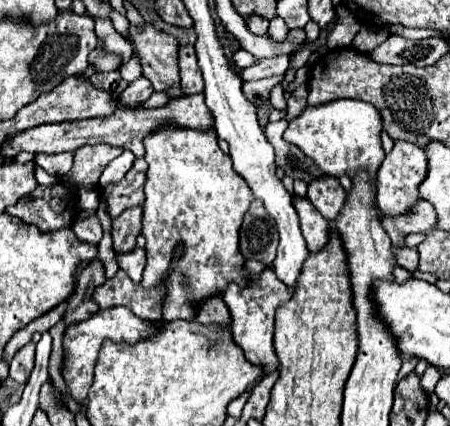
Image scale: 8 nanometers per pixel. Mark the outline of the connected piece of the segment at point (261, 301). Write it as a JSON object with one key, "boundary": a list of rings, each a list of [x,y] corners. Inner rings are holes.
{"boundary":[[[266,268],[256,280],[248,280],[246,286],[228,284],[222,298],[224,298],[224,302],[226,302],[226,306],[232,314],[234,342],[244,350],[246,358],[252,364],[264,366],[264,374],[276,370],[278,368],[278,358],[276,358],[274,344],[272,344],[272,338],[274,338],[274,312],[280,304],[284,304],[286,300],[292,298],[292,290],[276,278],[276,272],[272,268]]]}

